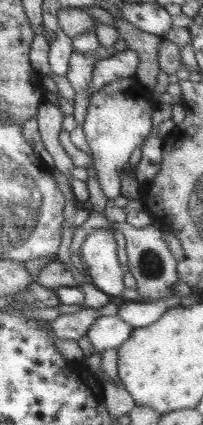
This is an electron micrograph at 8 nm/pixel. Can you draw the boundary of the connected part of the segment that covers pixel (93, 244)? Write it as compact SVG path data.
M97 228L85 236L78 253L90 282L107 295L122 297L125 287L116 248L113 232Z

